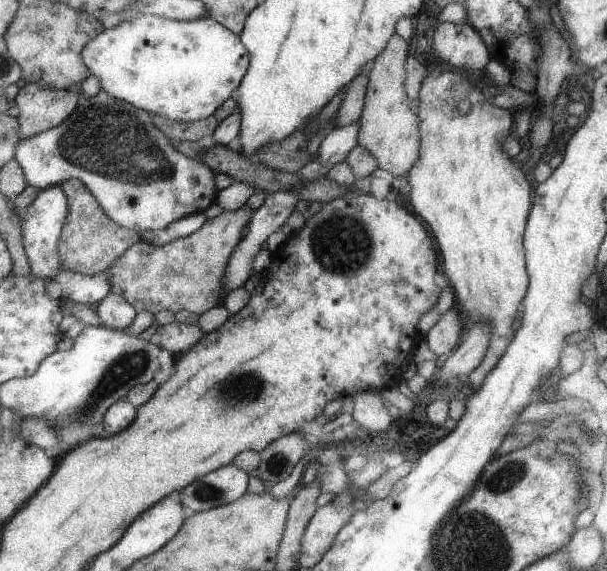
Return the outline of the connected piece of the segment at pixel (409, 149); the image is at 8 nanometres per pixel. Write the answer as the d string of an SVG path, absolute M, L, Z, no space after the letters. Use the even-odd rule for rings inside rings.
M397 33L391 35L390 41L383 47L383 51L369 66L367 87L365 89L364 104L360 115L358 145L362 145L370 151L371 155L378 161L378 168L385 169L391 173L394 178L394 187L396 178L405 176L409 169L413 168L413 163L417 161L417 141L421 141L421 135L417 135L417 126L419 121L415 121L415 115L407 107L407 93L403 91L405 83L405 55L407 55L407 41L403 40Z

